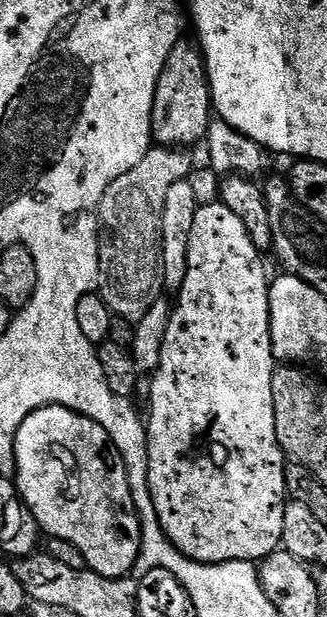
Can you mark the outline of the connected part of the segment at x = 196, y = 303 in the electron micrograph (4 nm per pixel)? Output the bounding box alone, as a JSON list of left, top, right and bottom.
[145,201,288,563]

